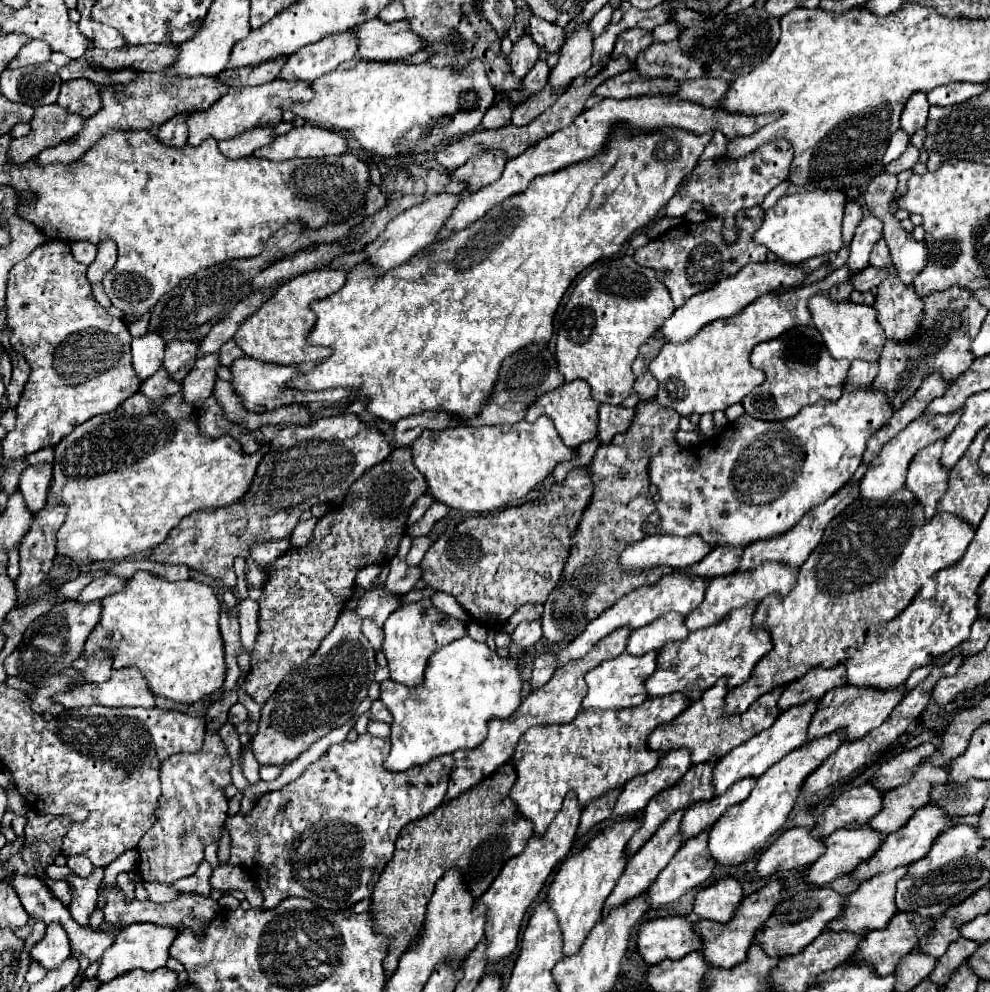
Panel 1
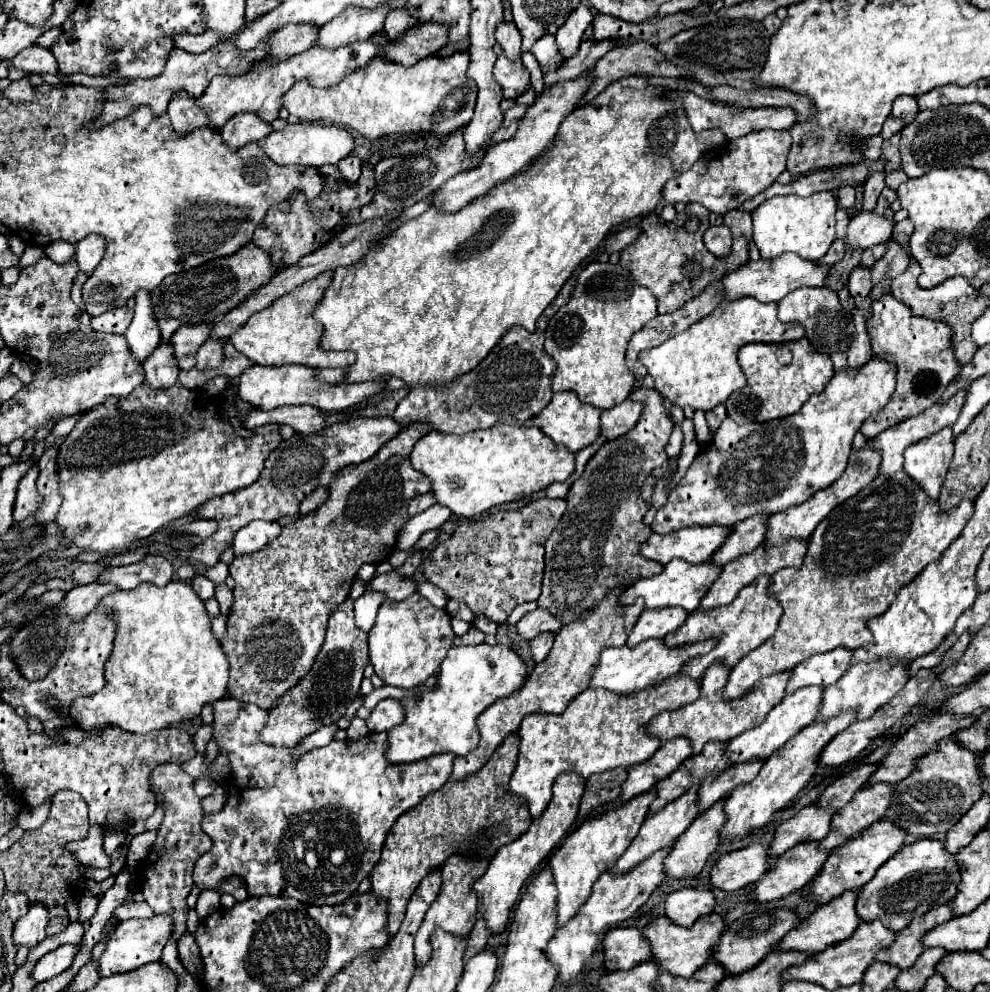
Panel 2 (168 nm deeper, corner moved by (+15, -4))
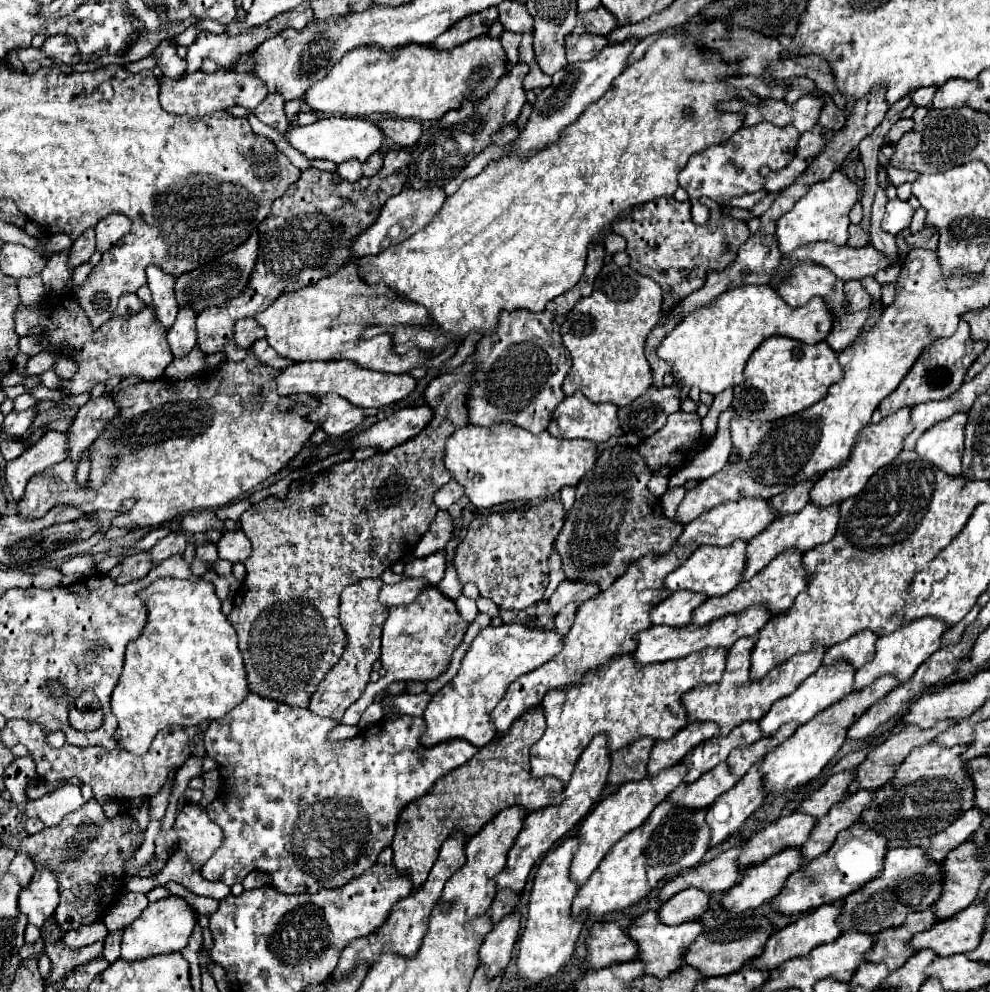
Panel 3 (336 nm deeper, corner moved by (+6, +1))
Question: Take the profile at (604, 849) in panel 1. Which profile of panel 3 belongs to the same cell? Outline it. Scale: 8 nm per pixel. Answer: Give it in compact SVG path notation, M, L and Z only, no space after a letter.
M676 763L674 767L666 769L666 771L660 771L658 775L650 775L650 777L644 777L640 781L634 781L634 783L624 783L616 793L608 795L606 799L602 799L588 815L586 819L582 821L580 825L580 831L578 831L578 839L580 839L580 847L574 855L574 861L572 861L572 869L570 869L570 875L572 879L582 885L588 881L588 877L596 871L598 863L602 861L602 857L608 853L608 849L620 841L620 837L624 837L626 833L630 833L632 829L640 827L648 815L654 811L654 807L658 803L662 803L684 779L686 775L686 765L684 763Z

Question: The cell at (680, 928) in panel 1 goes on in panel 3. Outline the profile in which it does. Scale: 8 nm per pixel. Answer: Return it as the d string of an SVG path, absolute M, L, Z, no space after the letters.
M594 923L590 927L586 947L586 969L602 969L612 963L632 961L638 957L636 943L628 937L628 931L618 927L616 923Z

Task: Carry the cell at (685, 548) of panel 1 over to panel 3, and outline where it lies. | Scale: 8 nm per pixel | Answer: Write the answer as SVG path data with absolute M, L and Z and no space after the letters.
M740 499L734 503L722 503L714 507L714 511L706 511L706 515L700 515L692 523L684 525L684 531L676 545L686 545L686 543L700 543L700 545L730 545L736 539L746 539L750 541L758 533L762 533L774 519L778 517L776 509L772 507L770 499Z

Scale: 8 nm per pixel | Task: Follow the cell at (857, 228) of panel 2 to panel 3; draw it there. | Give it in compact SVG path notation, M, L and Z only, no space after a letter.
M898 197L890 199L886 203L886 213L884 213L884 219L882 219L882 229L892 233L892 235L898 235L900 231L910 227L912 213L914 213L914 209L910 207L908 201L900 201Z

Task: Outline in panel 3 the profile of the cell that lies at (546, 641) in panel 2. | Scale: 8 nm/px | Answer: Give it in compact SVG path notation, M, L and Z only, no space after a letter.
M568 603L566 609L562 609L558 615L556 615L556 625L554 629L560 633L560 635L566 635L574 623L574 615L576 615L576 609L578 605L576 603Z

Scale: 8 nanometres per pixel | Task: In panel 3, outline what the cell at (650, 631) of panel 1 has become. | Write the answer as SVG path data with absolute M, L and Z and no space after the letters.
M678 591L678 595L672 593L652 609L652 625L684 627L690 623L694 609L704 601L706 595L694 595L694 591Z

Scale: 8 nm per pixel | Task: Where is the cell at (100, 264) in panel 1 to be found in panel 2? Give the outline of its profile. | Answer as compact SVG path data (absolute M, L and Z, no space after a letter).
M91 234L91 236L83 238L77 244L77 254L75 254L79 272L91 274L95 270L95 266L101 262L103 254L105 254L105 238L103 236Z

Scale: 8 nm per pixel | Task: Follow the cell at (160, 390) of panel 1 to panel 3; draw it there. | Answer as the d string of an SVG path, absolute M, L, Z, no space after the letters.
M182 307L174 325L168 329L168 343L174 357L184 357L196 345L196 313L192 307Z

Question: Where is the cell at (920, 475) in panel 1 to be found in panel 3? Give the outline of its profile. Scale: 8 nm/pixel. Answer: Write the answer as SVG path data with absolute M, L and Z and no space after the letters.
M958 413L942 423L936 423L930 431L922 433L922 439L916 443L916 453L944 469L948 475L960 475L966 421L968 415Z

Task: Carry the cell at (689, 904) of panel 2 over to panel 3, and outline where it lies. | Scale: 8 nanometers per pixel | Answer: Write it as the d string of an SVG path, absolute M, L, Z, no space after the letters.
M684 889L658 909L658 919L664 925L680 925L686 921L700 919L706 909L708 909L708 893L700 889Z

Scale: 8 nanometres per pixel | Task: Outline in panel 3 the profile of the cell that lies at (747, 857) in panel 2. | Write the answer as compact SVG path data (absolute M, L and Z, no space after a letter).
M732 847L708 863L702 863L694 869L682 871L680 875L666 881L658 889L658 899L668 901L672 895L676 895L678 891L684 891L688 887L696 887L706 893L728 891L740 879L740 869L736 865L738 853L740 853L740 847Z

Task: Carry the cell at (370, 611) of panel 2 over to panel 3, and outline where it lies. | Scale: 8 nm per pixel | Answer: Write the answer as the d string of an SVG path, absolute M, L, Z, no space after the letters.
M402 579L396 585L384 585L380 591L380 603L386 607L412 603L426 587L430 587L426 579Z

